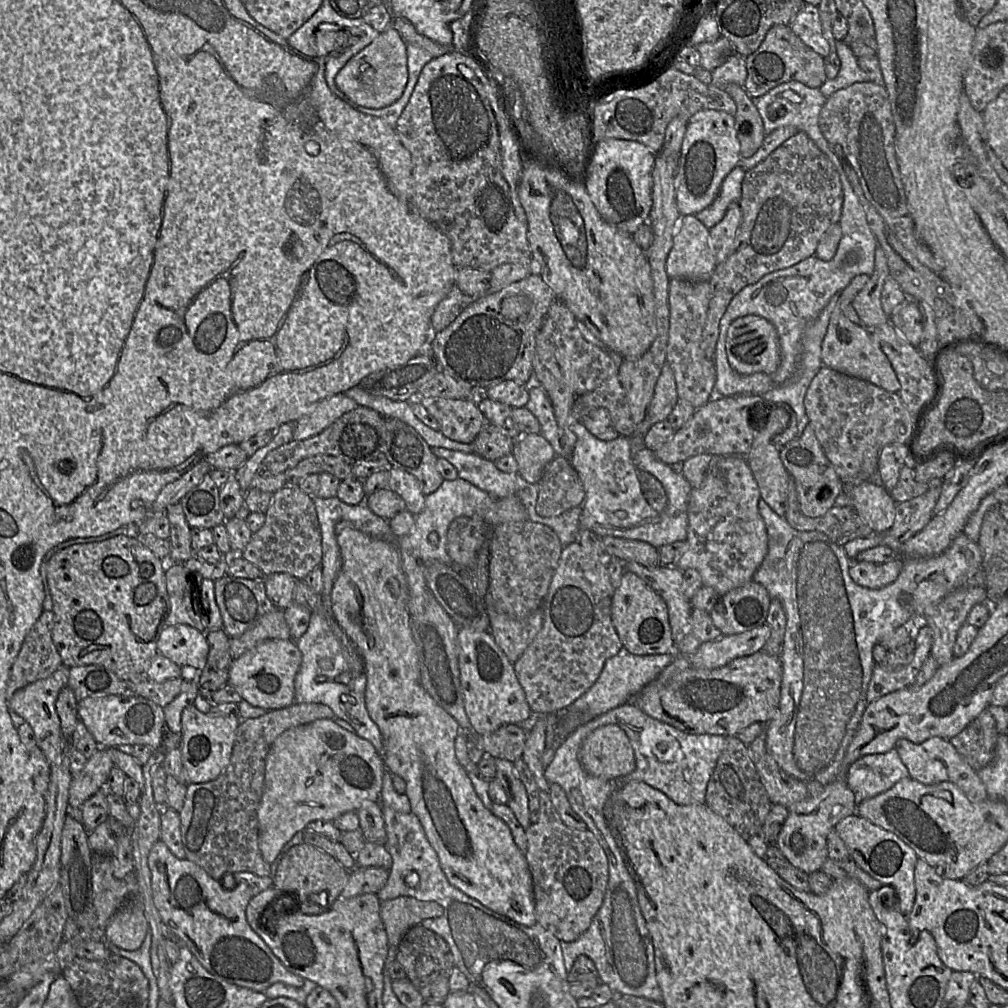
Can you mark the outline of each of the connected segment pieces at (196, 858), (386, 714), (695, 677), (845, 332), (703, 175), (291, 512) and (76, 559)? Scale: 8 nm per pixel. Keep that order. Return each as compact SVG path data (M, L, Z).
M292 703L288 707L240 721L225 770L212 781L186 786L184 804L178 814L187 860L203 868L216 881L220 881L225 874L236 872L270 876L271 866L263 859L258 845L257 818L267 754L275 739L287 729L317 719L332 720L330 709L320 703Z
M345 520L336 523L335 536L342 565L330 592L331 612L363 659L367 677L365 705L382 736L381 758L385 769L404 779L410 812L418 817L448 881L492 911L525 926L536 925L533 879L525 855L515 844L509 827L483 805L464 767L458 762L455 738L462 732L461 727L421 685L407 609L408 585L396 544L364 534Z
M762 649L735 658L722 667L709 670L691 666L687 656L674 655L670 664L641 690L632 703L650 717L689 734L735 736L749 725L755 722L767 724L777 715L782 682L780 657L769 655Z
M861 274L840 291L838 303L831 314L826 335L821 346L823 366L838 372L863 379L889 392L898 392L900 382L884 352L871 336L871 328L853 323L844 315L844 309L853 301L856 294L866 285L871 276Z
M702 110L688 118L675 178L676 201L681 215L695 215L710 206L723 180L739 165L741 158L733 115L718 110Z
M285 486L273 494L265 512L263 526L252 534L240 555L259 567L265 577L275 573L289 574L303 579L322 561L322 538L313 497L304 494L297 486Z
M116 535L100 542L74 544L53 554L46 576L53 602L52 639L66 667L102 665L129 685L147 678L147 670L159 654L157 641L169 613L166 586L167 560L156 556L136 535Z

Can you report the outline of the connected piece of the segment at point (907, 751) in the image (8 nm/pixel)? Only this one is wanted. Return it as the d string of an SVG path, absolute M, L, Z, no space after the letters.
M931 737L922 743L914 743L907 739L898 739L895 749L907 767L910 777L924 784L951 782L967 796L971 802L982 802L988 798L985 784L973 769L958 753L949 739Z

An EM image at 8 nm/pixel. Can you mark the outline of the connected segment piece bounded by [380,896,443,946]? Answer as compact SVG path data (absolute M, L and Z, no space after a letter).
M399 896L381 902L380 915L388 943L398 946L404 934L423 920L440 916L443 908L435 901L424 901L409 896Z

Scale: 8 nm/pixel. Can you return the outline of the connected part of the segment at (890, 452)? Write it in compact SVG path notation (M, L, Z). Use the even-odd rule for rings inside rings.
M910 439L905 443L892 443L884 446L879 454L878 468L882 486L891 493L899 480L900 471L914 461Z

